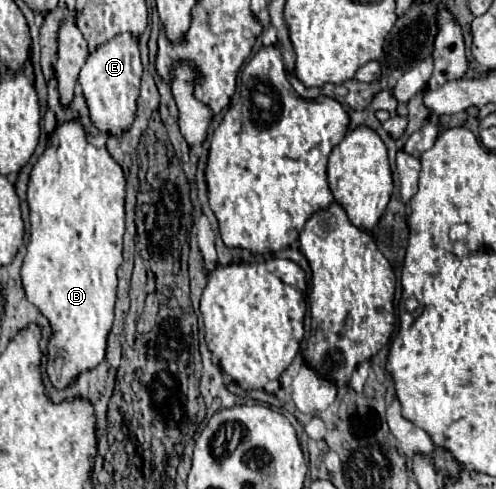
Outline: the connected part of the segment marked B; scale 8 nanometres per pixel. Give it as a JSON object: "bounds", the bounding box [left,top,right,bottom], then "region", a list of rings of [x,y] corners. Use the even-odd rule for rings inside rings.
{"bounds":[21,121,125,389],"region":[[[71,121],[71,123],[63,123],[59,125],[51,139],[49,145],[45,149],[45,153],[39,157],[39,161],[35,163],[33,171],[31,171],[31,179],[29,179],[29,191],[27,191],[27,203],[29,203],[29,221],[31,221],[31,237],[29,237],[29,245],[27,245],[27,255],[23,259],[23,269],[21,269],[21,281],[23,281],[23,289],[25,289],[25,297],[31,305],[37,307],[37,311],[49,321],[51,325],[51,339],[49,339],[49,347],[61,347],[59,355],[55,359],[51,359],[51,369],[47,369],[49,379],[53,383],[55,389],[67,389],[69,385],[73,385],[73,377],[77,377],[77,373],[87,373],[89,369],[93,369],[93,365],[99,365],[105,359],[105,349],[107,349],[107,337],[113,325],[113,309],[115,309],[115,293],[117,293],[117,269],[123,261],[121,251],[123,251],[123,233],[125,233],[125,209],[123,209],[123,201],[125,201],[125,177],[121,167],[109,157],[105,147],[95,147],[87,141],[83,127],[79,125],[79,121]]]}

